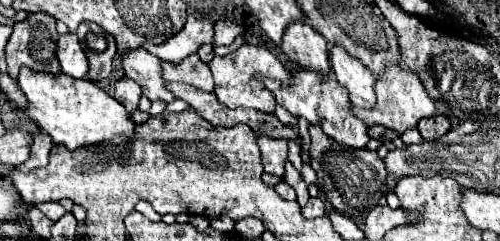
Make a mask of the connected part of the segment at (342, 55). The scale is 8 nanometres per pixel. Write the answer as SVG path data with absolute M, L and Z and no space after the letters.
M329 46L329 60L337 82L349 90L351 102L359 108L371 110L377 104L375 76L341 46Z

